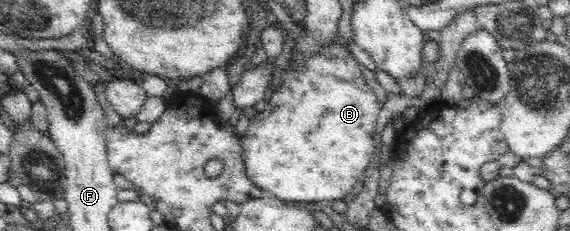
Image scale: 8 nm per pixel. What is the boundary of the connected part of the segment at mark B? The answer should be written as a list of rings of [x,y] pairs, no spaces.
[[[336,43],[320,48],[317,54],[304,61],[304,71],[290,73],[282,89],[272,92],[272,99],[267,99],[264,111],[254,117],[244,139],[240,138],[246,177],[265,194],[282,201],[310,203],[342,199],[365,175],[375,154],[373,139],[379,110],[376,96],[364,80],[354,55]]]

